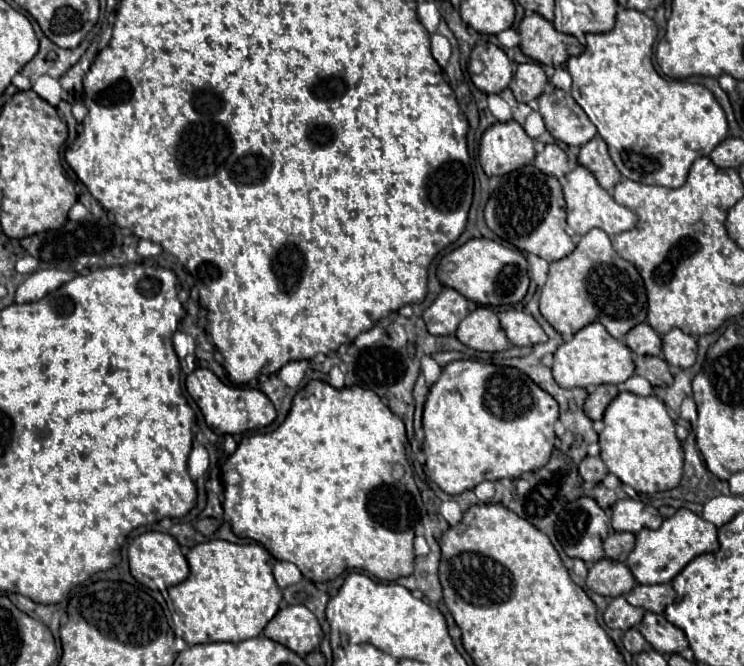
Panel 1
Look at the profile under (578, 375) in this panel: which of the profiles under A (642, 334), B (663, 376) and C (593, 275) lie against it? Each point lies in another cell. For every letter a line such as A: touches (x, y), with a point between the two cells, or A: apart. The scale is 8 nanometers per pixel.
A: touches (628, 347)
B: touches (634, 364)
C: touches (603, 327)

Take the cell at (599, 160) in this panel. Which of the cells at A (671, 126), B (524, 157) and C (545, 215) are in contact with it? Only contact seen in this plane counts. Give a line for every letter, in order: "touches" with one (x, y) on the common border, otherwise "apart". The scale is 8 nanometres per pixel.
A: touches (610, 155)
B: apart
C: apart

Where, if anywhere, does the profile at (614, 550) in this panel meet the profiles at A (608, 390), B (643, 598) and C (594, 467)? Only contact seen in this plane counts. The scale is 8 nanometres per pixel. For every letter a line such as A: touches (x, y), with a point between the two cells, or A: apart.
A: apart
B: apart
C: apart

